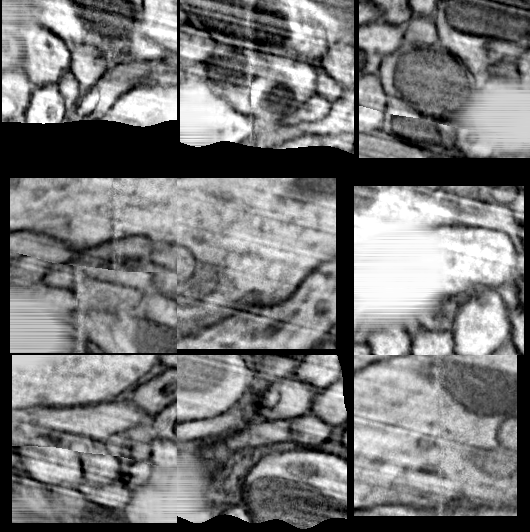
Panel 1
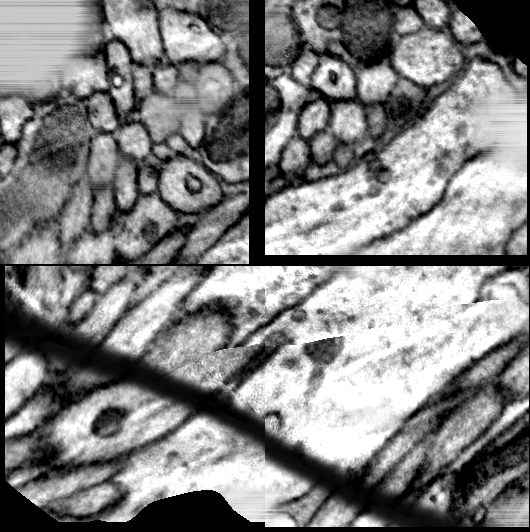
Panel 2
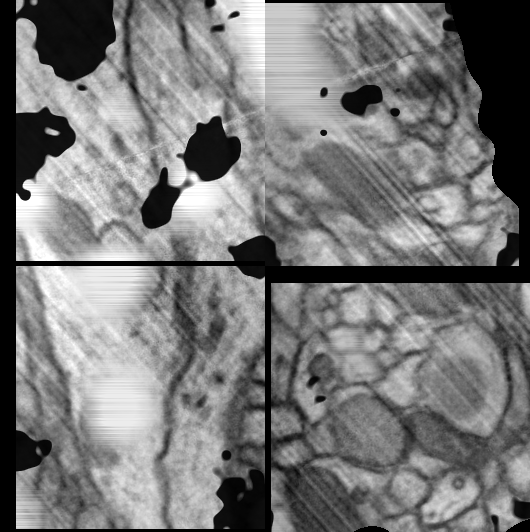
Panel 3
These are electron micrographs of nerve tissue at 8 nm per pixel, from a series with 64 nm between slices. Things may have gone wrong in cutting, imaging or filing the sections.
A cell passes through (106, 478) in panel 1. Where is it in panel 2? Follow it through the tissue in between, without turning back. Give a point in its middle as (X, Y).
(159, 115)

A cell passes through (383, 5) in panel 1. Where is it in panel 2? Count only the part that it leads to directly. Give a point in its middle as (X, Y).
(312, 117)

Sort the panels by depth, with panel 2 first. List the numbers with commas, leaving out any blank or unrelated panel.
2, 3, 1

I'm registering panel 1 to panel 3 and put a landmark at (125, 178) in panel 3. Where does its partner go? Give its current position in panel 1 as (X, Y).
(459, 464)

